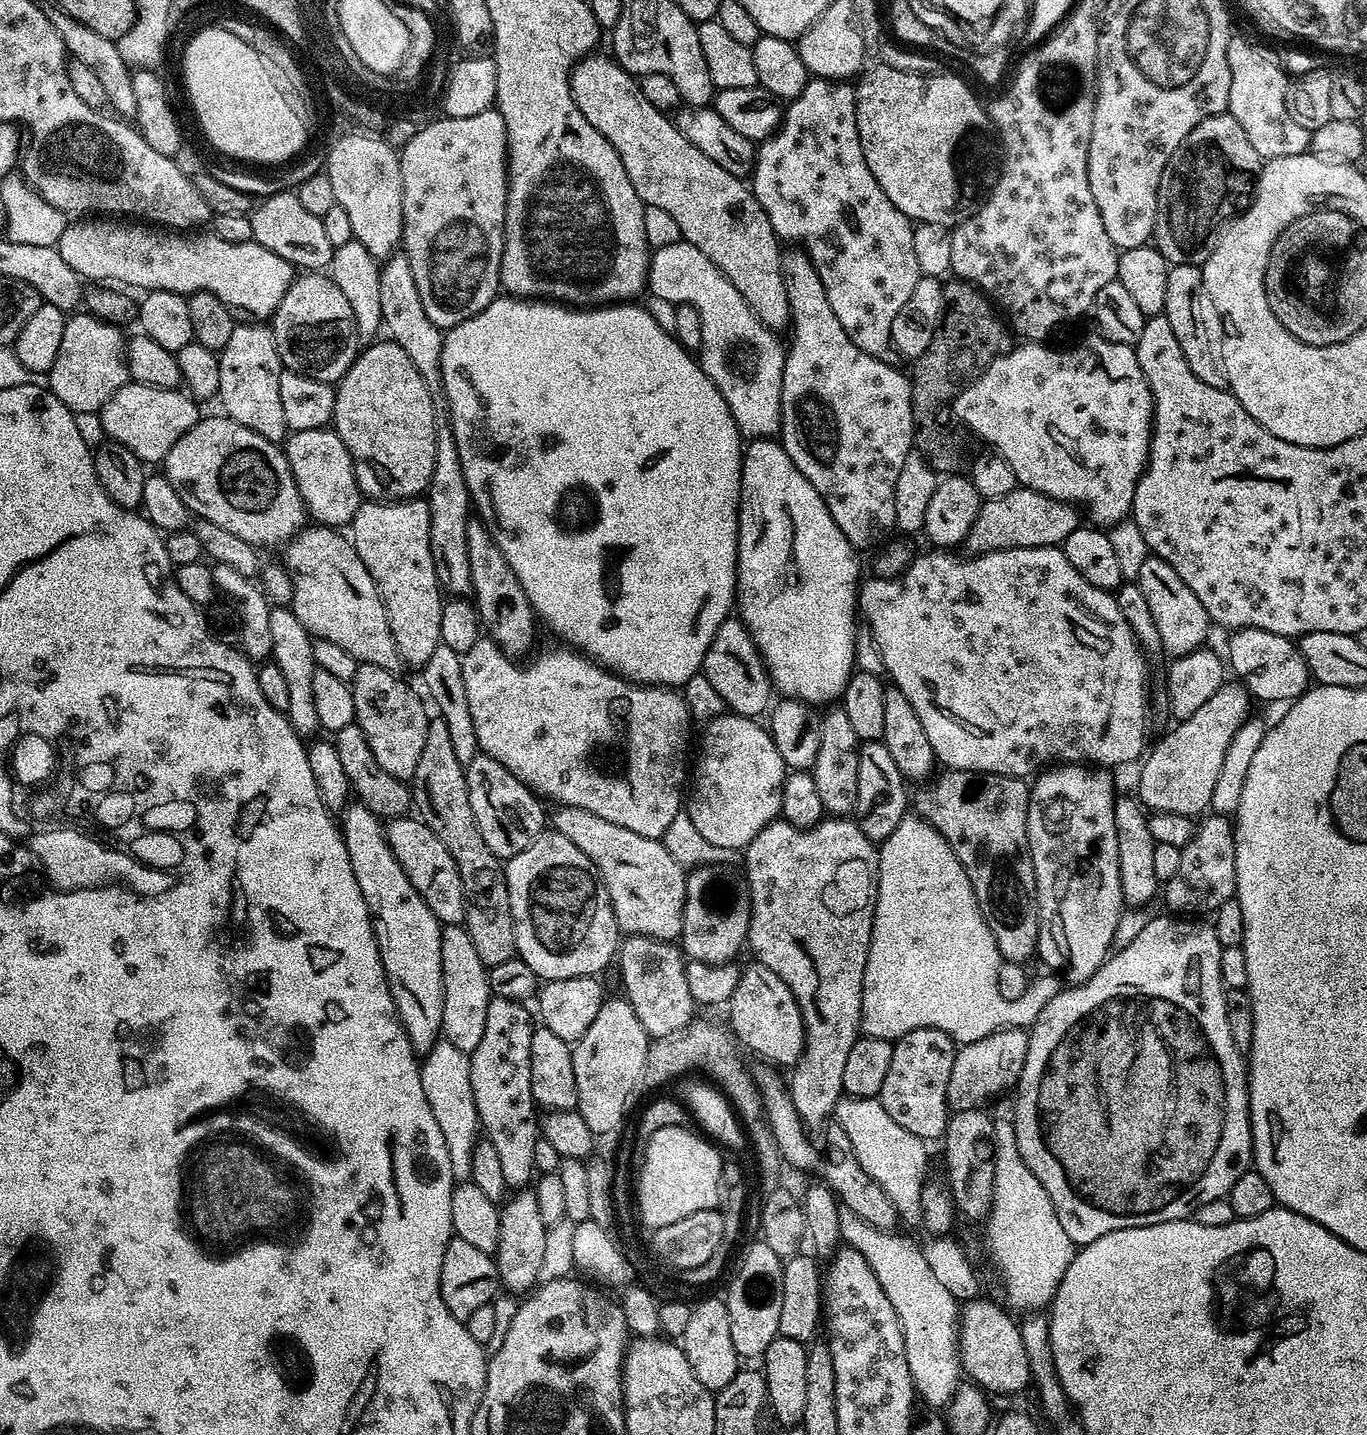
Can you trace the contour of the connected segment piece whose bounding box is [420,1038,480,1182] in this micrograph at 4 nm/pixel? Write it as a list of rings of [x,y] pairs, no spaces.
[[[439,1039],[430,1051],[423,1053],[420,1065],[420,1077],[422,1078],[422,1090],[426,1102],[430,1102],[430,1110],[434,1110],[434,1119],[438,1122],[438,1130],[442,1130],[442,1138],[446,1138],[446,1150],[450,1150],[450,1170],[453,1181],[464,1182],[472,1175],[470,1158],[478,1139],[480,1119],[476,1113],[474,1104],[474,1090],[470,1088],[470,1062],[469,1053],[458,1050],[446,1039]]]

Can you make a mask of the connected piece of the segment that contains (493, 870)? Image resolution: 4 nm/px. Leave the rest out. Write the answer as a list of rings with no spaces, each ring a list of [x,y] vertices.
[[[441,718],[429,719],[426,730],[426,743],[422,745],[422,755],[418,757],[418,766],[410,781],[410,791],[415,815],[423,824],[430,826],[442,842],[446,842],[446,850],[450,850],[450,858],[458,866],[458,874],[464,887],[464,927],[470,934],[470,942],[474,942],[474,950],[478,950],[478,958],[482,958],[485,968],[490,969],[516,956],[516,939],[514,938],[514,922],[510,914],[510,894],[504,877],[504,864],[486,846],[482,834],[478,830],[478,822],[474,822],[474,810],[470,810],[470,794],[466,782],[465,767],[458,762],[454,754],[453,743],[447,724]]]

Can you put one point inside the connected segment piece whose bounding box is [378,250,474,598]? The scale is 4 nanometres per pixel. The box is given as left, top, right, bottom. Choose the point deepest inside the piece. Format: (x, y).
(449, 502)

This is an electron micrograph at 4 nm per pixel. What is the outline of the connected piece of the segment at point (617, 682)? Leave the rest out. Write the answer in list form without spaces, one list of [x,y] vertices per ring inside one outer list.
[[[481,638],[470,646],[461,655],[462,677],[466,684],[466,697],[470,706],[470,715],[473,718],[474,731],[477,734],[477,746],[485,756],[494,758],[510,770],[510,774],[518,777],[523,784],[528,785],[533,792],[541,797],[549,796],[557,800],[557,805],[581,807],[591,814],[596,814],[608,822],[617,823],[618,826],[626,826],[626,830],[634,830],[634,834],[642,834],[642,838],[660,840],[666,834],[667,827],[674,821],[674,816],[682,810],[686,800],[686,788],[684,792],[684,763],[688,760],[688,739],[692,736],[692,711],[686,706],[683,695],[672,686],[649,686],[646,684],[634,684],[624,677],[608,671],[602,665],[591,660],[589,656],[576,651],[571,646],[559,646],[560,648],[548,648],[536,664],[529,668],[519,668],[509,653],[503,652],[491,638]]]

